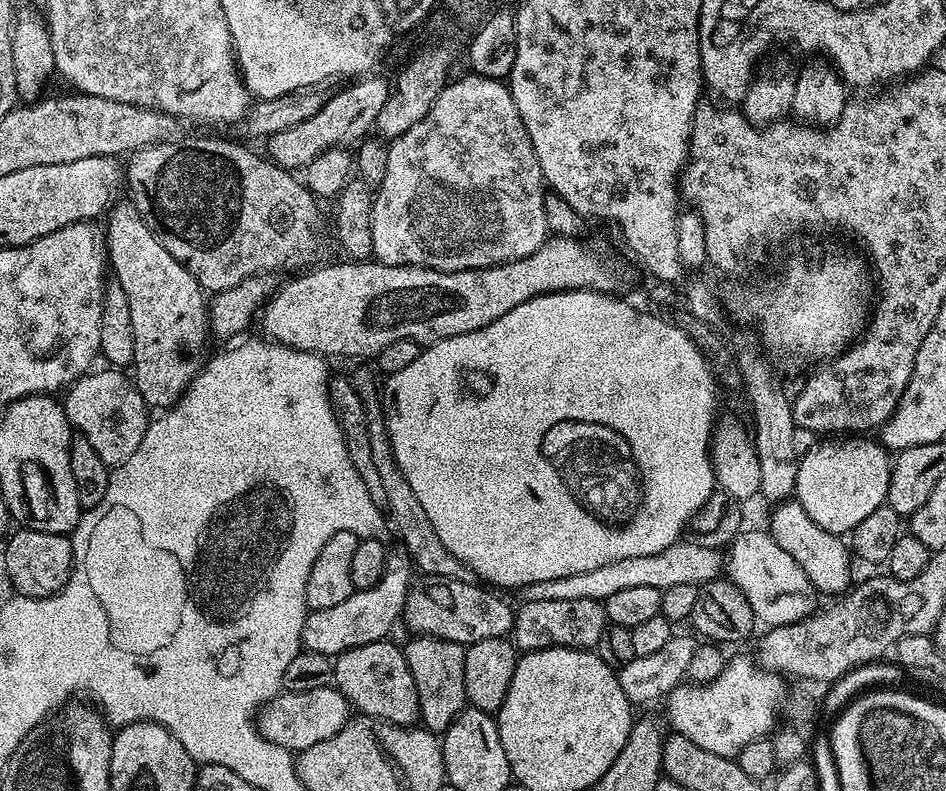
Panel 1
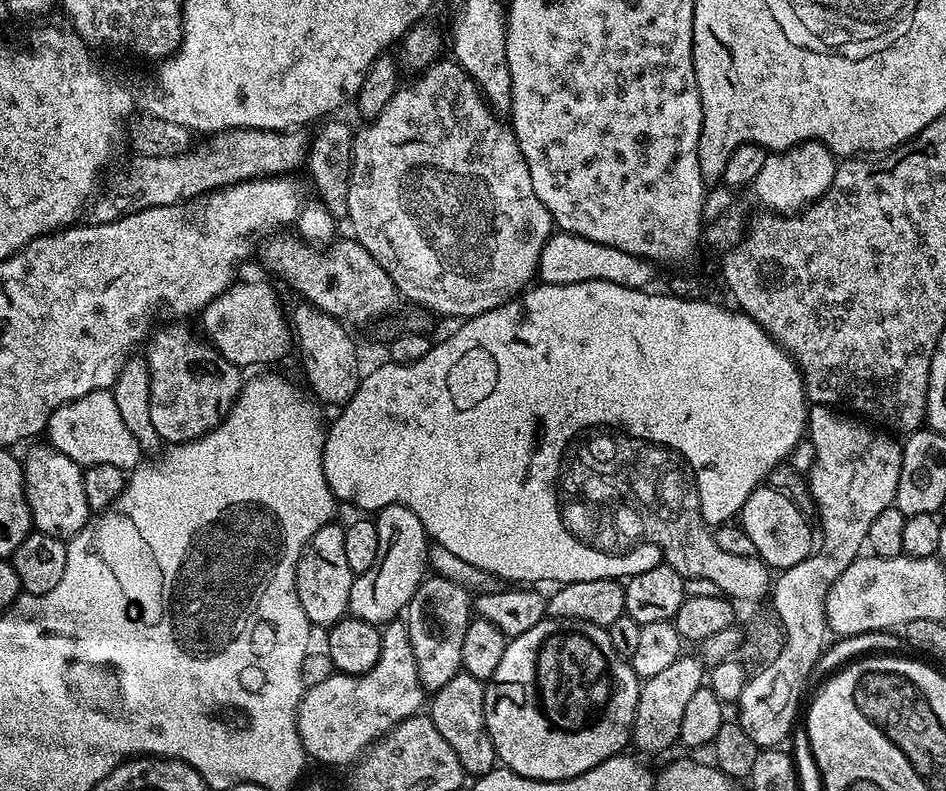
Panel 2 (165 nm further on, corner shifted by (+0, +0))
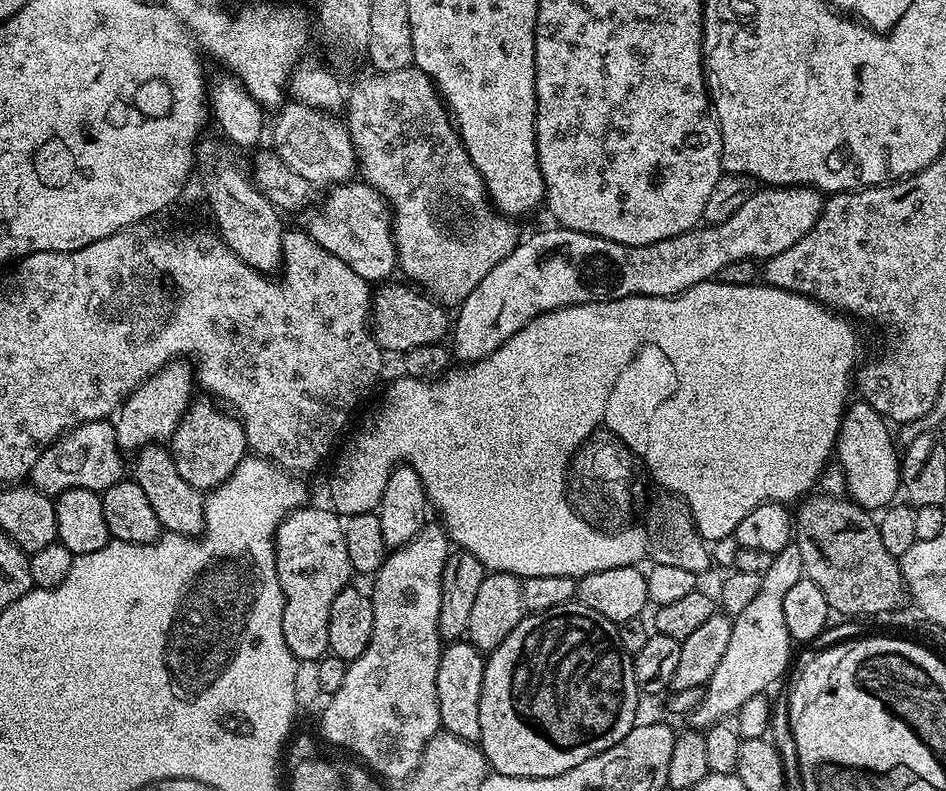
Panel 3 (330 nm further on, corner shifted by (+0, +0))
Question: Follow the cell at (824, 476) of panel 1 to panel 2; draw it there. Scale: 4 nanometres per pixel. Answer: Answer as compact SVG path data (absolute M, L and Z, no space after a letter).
M811 405L808 411L808 426L806 429L809 439L814 444L815 461L808 473L808 486L811 490L816 514L820 516L822 528L822 546L811 555L798 563L797 566L783 569L777 576L777 582L772 586L774 608L778 612L777 621L782 629L784 644L779 654L771 657L762 671L754 672L744 684L742 694L736 703L736 723L752 740L756 741L759 749L775 748L783 745L793 733L794 720L802 694L806 690L808 680L819 662L824 650L826 634L829 635L828 619L825 617L825 600L829 587L841 576L842 571L853 564L861 555L865 547L870 525L882 510L889 508L895 501L898 476L901 473L902 446L891 435L871 428L865 421L831 409L827 405Z

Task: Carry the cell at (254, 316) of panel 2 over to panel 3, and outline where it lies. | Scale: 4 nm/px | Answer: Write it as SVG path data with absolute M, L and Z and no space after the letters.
M176 358L125 396L114 420L116 440L121 449L139 450L153 442L171 441L178 422L193 399L192 388L194 389L193 365Z

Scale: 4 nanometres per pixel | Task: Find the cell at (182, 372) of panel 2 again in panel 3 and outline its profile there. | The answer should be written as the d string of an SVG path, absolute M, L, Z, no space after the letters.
M196 398L189 403L172 435L170 451L174 466L178 466L178 474L182 474L182 478L190 482L190 486L211 490L225 484L230 474L234 474L236 467L246 459L249 446L244 426L239 419L219 403L203 399Z

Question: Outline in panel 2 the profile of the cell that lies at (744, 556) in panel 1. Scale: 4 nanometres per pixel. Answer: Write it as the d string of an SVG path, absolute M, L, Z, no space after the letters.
M633 440L624 445L624 453L632 472L632 488L636 488L633 497L646 505L646 531L651 540L656 540L663 563L678 570L685 580L707 578L718 586L721 594L736 602L760 600L769 595L770 569L763 560L718 550L713 529L705 523L700 510L700 495L692 485L692 477L676 456Z

